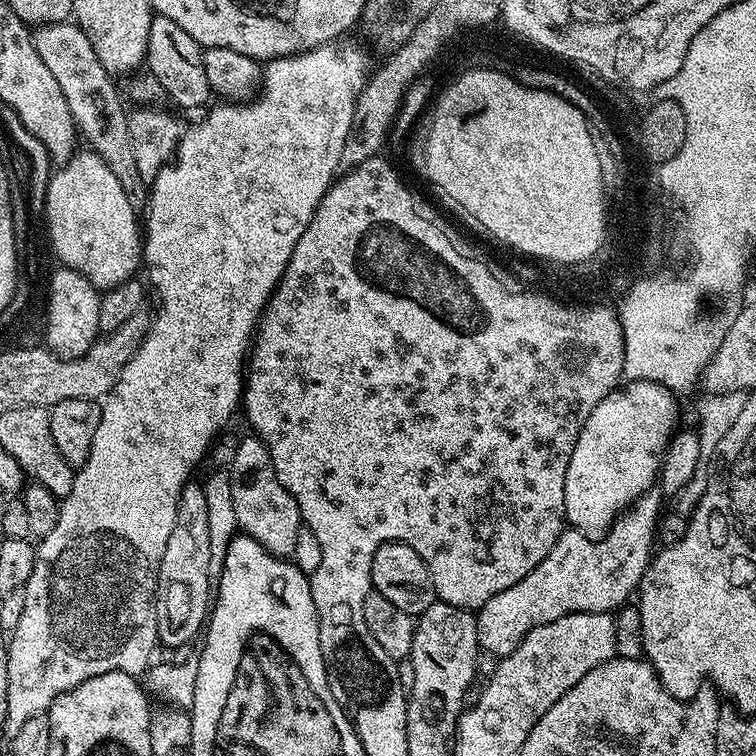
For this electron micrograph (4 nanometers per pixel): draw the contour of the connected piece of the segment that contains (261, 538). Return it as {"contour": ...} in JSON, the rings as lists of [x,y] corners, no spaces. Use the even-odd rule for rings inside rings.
{"contour":[[[259,436],[248,437],[236,448],[232,456],[232,473],[226,476],[236,515],[237,529],[251,540],[257,540],[272,556],[291,558],[294,554],[294,541],[302,527],[298,502],[278,482],[278,474],[272,465],[270,450],[261,442]]]}

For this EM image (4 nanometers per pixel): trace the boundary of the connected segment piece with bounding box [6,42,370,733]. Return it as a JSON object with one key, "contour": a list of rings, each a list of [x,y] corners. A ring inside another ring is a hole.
{"contour":[[[333,42],[331,44],[322,44],[318,48],[309,48],[306,52],[297,52],[294,56],[277,56],[275,60],[267,61],[262,68],[262,87],[259,89],[258,95],[255,97],[256,104],[253,102],[220,102],[220,105],[205,118],[201,124],[196,124],[192,129],[185,131],[181,135],[179,144],[176,145],[174,159],[168,163],[163,170],[151,181],[150,191],[147,193],[146,215],[148,221],[142,224],[142,264],[146,269],[148,267],[147,283],[153,284],[156,287],[156,296],[160,299],[160,309],[157,310],[156,316],[151,321],[151,327],[145,334],[145,338],[140,343],[140,348],[133,355],[125,368],[122,370],[119,380],[109,392],[104,404],[104,417],[95,421],[96,433],[94,434],[94,442],[90,450],[90,458],[76,472],[74,478],[74,486],[72,493],[69,496],[63,497],[60,504],[60,513],[58,514],[58,522],[54,526],[54,530],[50,530],[50,534],[46,534],[35,545],[36,561],[34,562],[34,570],[30,574],[27,584],[24,585],[25,590],[25,609],[22,610],[21,621],[18,622],[17,628],[10,632],[8,640],[8,673],[10,674],[10,698],[8,699],[8,718],[6,721],[7,731],[14,733],[20,729],[22,722],[26,722],[26,718],[38,716],[47,713],[50,705],[54,702],[56,696],[60,696],[63,692],[69,692],[74,686],[86,682],[90,678],[94,678],[98,674],[106,672],[129,672],[134,677],[141,675],[140,671],[147,666],[152,660],[152,651],[158,648],[158,601],[156,598],[156,579],[160,573],[160,563],[162,562],[162,554],[166,554],[166,542],[170,542],[170,530],[174,529],[174,514],[176,513],[177,493],[182,485],[192,476],[192,467],[203,458],[208,452],[208,447],[212,444],[212,439],[219,432],[220,427],[227,422],[232,416],[232,411],[237,411],[238,405],[242,400],[242,385],[246,379],[246,353],[250,348],[250,341],[254,336],[254,329],[258,324],[258,317],[261,315],[264,305],[268,301],[268,297],[272,295],[272,289],[280,283],[280,275],[284,272],[284,267],[288,265],[288,259],[292,253],[292,248],[298,242],[298,238],[302,238],[302,234],[306,230],[306,226],[312,220],[312,216],[316,212],[316,207],[320,205],[320,199],[328,192],[328,187],[334,182],[334,177],[337,175],[336,167],[341,167],[342,161],[340,155],[343,150],[343,143],[346,142],[348,131],[352,129],[352,115],[355,110],[355,102],[359,93],[364,89],[366,81],[370,76],[370,68],[368,72],[368,60],[364,57],[364,52],[360,48],[354,48],[348,44],[340,44],[344,42]]]}

